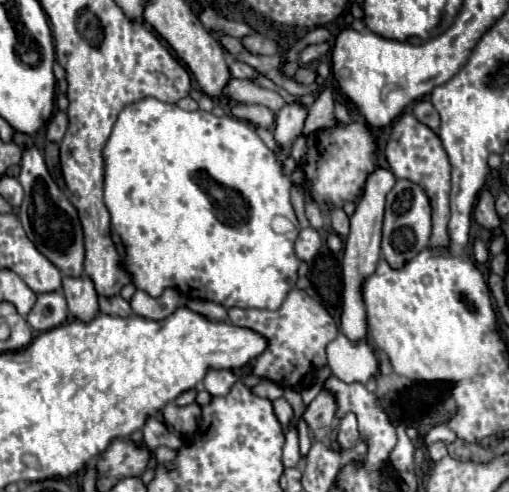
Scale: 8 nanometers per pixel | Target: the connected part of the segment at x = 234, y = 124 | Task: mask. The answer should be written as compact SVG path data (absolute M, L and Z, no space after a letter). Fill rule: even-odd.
M145 97L141 101L127 105L119 113L119 119L103 149L103 155L105 155L105 205L111 213L111 225L121 235L123 245L127 249L127 257L123 263L133 273L133 283L137 285L137 289L143 289L153 297L159 297L165 287L173 287L173 289L179 289L181 293L185 293L187 297L215 301L215 303L223 305L225 309L231 309L231 307L279 309L283 299L289 295L289 291L295 289L297 269L299 269L301 261L297 259L293 245L299 235L299 229L285 233L285 235L279 235L271 229L271 219L277 215L283 215L297 225L297 217L295 217L295 211L291 205L291 179L285 177L275 153L271 149L267 149L267 145L259 139L259 135L245 121L227 117L227 115L217 117L207 111L185 111L177 105L169 105L169 103L161 103L153 97ZM235 197L243 199L243 203L245 203L245 217L241 217L241 219L235 215L235 207L233 207Z

